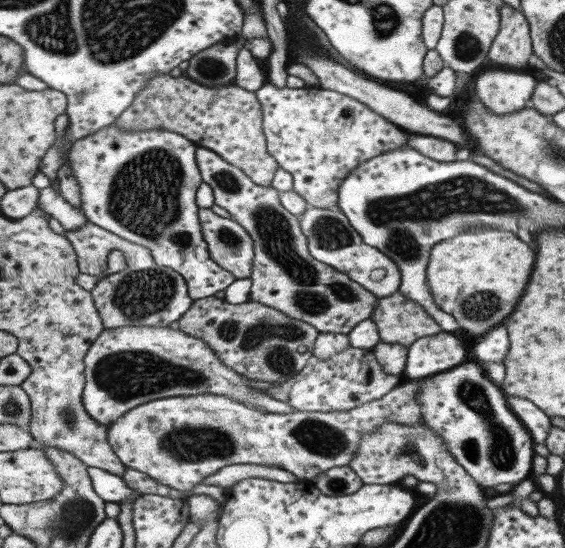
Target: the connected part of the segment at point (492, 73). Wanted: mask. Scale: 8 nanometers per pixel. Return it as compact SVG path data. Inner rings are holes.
M491 67L475 75L474 93L495 114L531 107L537 81L534 75L514 68Z

